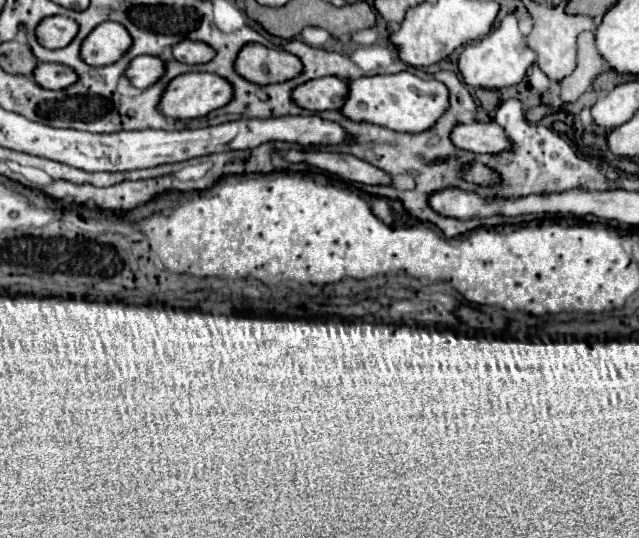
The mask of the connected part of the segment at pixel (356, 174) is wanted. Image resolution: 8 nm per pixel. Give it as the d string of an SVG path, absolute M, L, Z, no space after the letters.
M287 150L283 154L283 158L287 162L305 162L305 164L311 164L319 170L325 170L325 172L331 172L331 174L337 174L349 182L361 182L361 184L391 184L389 176L351 156L351 154L335 154L335 152L323 152L323 150Z

